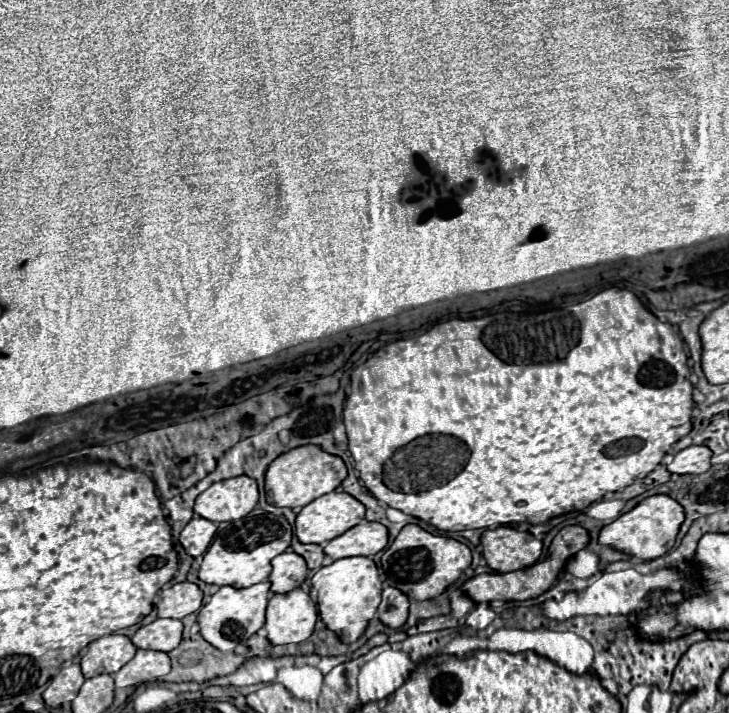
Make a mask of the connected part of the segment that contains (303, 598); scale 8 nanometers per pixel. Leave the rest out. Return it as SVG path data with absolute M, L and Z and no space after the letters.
M296 587L284 595L272 595L266 609L264 629L272 645L302 643L306 641L316 625L318 611L310 595Z

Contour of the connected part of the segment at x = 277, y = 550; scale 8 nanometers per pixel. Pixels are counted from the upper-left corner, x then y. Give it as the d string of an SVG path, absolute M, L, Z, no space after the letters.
M256 507L244 519L218 525L216 537L208 547L208 551L204 553L204 561L200 565L198 575L204 583L232 585L236 589L256 585L268 579L272 569L270 561L290 547L290 539L292 539L292 531L284 517L276 517Z

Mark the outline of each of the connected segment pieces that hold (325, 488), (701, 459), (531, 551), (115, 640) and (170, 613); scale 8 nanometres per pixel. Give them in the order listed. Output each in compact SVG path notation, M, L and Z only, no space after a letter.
M300 445L276 457L272 465L268 465L265 473L266 500L278 507L298 509L308 505L310 501L318 499L334 491L346 479L346 465L338 455L330 455L320 445Z
M706 445L686 447L674 455L674 461L668 465L668 471L680 473L680 475L706 473L710 469L710 457L712 457L712 451Z
M502 525L482 533L482 557L498 573L534 565L542 555L542 543L528 531Z
M104 635L92 641L82 655L82 673L86 679L100 673L116 673L136 653L134 643L126 635Z
M182 581L170 587L164 587L160 591L160 601L156 605L158 617L168 619L182 619L194 611L198 611L202 605L202 591L196 583Z

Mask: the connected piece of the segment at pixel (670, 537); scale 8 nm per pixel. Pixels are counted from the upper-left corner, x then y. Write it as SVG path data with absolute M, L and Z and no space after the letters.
M650 495L650 497L642 499L630 511L622 513L612 523L604 525L600 529L598 543L608 545L626 555L634 555L640 561L652 561L656 557L662 557L666 551L670 551L674 547L682 521L684 521L684 509L680 507L680 503L676 503L668 495Z

